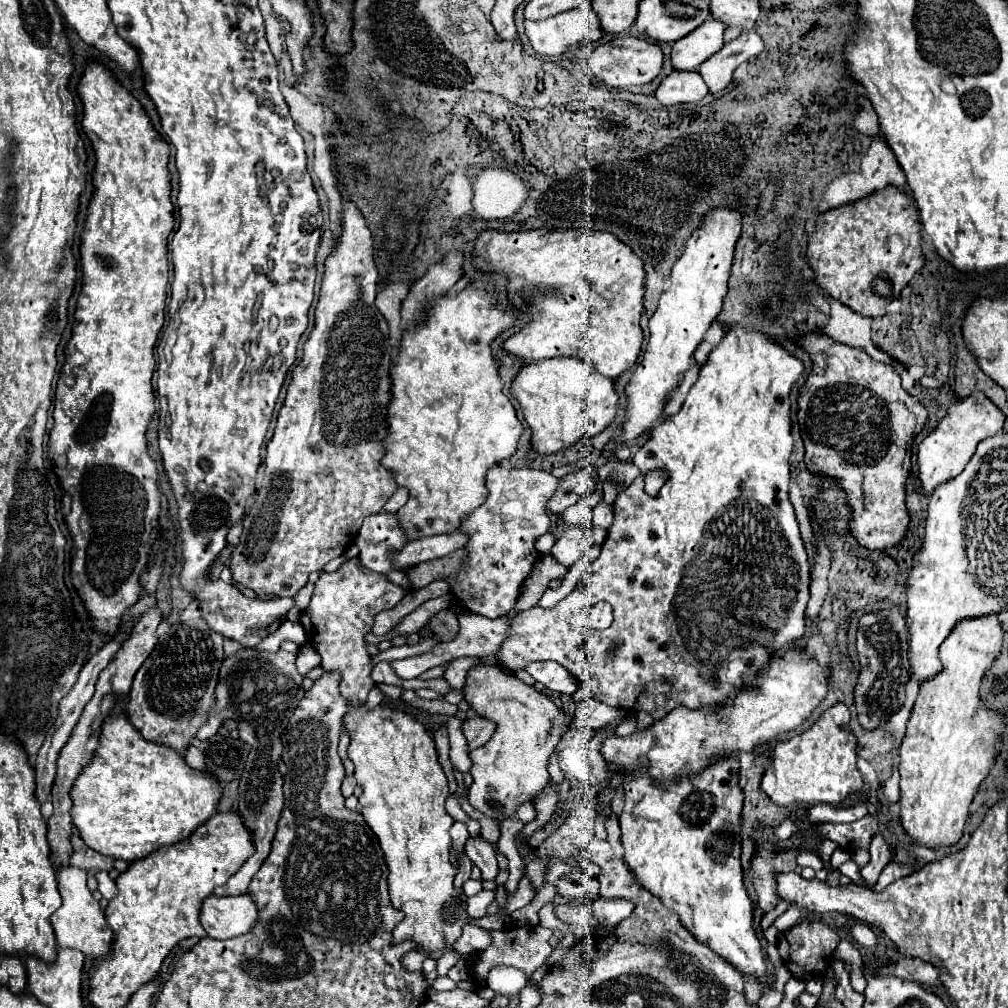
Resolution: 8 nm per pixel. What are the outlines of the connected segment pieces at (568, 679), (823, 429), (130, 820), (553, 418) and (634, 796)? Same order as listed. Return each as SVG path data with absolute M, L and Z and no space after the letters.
M539 661L539 663L531 663L525 667L525 671L539 683L543 683L547 689L557 691L557 693L575 693L579 681L559 663L555 661Z
M811 333L811 335L805 335L805 339L801 339L803 347L811 353L813 357L813 371L811 375L807 377L807 383L801 387L799 391L799 413L797 413L797 419L799 419L799 427L801 427L801 437L803 437L803 443L805 443L805 465L811 473L821 473L821 475L827 475L827 477L835 477L839 481L839 485L847 491L847 497L849 497L849 505L853 507L853 517L851 517L851 533L855 535L855 539L863 545L863 547L869 547L869 549L887 549L887 547L895 547L899 545L899 541L905 537L907 533L907 525L909 525L909 511L907 511L907 505L905 505L905 483L911 475L911 443L915 439L915 435L923 429L925 421L927 421L927 409L915 399L911 397L903 387L901 387L901 379L899 375L893 371L891 365L887 363L879 363L875 359L871 359L865 349L861 347L851 347L851 345L845 345L845 343L839 343L827 335L819 335L819 333Z
M121 699L103 723L93 761L71 789L71 817L87 847L123 861L145 859L165 845L187 839L205 823L223 797L215 773L195 771L171 747L151 743L125 719Z
M555 357L525 365L511 383L511 395L523 409L523 417L533 431L531 445L539 453L557 453L585 435L599 435L613 423L619 407L615 383L575 357Z
M727 757L721 763L715 763L711 767L707 767L703 773L699 773L697 777L691 779L683 779L677 785L665 785L665 783L655 783L645 771L635 771L635 773L625 773L625 805L623 805L623 813L619 815L619 825L621 825L621 843L623 843L623 851L625 851L625 863L629 865L631 873L635 875L635 881L639 885L643 885L647 891L651 891L655 897L661 899L663 907L671 907L679 917L683 927L687 927L687 931L691 931L691 935L695 935L695 939L711 939L711 949L721 955L725 961L729 961L743 977L747 979L757 979L763 985L769 987L769 975L767 975L767 955L763 953L761 941L757 937L757 931L753 927L753 905L751 899L747 897L745 885L743 885L743 867L741 867L741 827L739 827L739 817L741 817L741 809L743 809L743 791L739 787L739 777L737 777L737 769L739 769L739 759L735 757Z

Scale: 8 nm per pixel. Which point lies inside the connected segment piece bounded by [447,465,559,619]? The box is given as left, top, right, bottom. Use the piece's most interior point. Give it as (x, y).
(502, 533)

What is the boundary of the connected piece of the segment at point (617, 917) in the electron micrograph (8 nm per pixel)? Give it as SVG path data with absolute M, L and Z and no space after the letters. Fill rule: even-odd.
M599 899L597 903L593 903L593 915L599 921L595 931L609 925L617 925L621 919L629 917L631 911L633 911L633 903L627 899L613 899L613 901Z

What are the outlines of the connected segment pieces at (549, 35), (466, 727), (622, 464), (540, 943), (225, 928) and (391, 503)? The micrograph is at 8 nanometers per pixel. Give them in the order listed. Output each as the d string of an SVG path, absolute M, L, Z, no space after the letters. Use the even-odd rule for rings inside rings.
M571 9L543 21L525 21L525 35L539 55L561 55L581 43L601 39L599 17L591 9Z
M477 715L473 719L469 717L463 723L463 735L469 743L469 749L477 749L479 745L485 745L491 739L491 735L495 733L495 729L497 729L497 725L481 715Z
M611 459L599 465L597 475L603 483L603 501L613 503L615 497L633 483L633 479L639 475L639 469L631 461Z
M511 925L507 927L505 931L491 931L493 935L493 943L471 957L471 965L473 965L473 973L475 973L475 981L477 983L485 983L485 975L487 971L493 967L493 965L511 965L511 967L517 967L517 969L523 969L529 977L531 973L541 967L549 953L551 953L551 947L549 947L549 937L553 935L551 929L545 929L545 927L521 927L521 925Z
M251 893L237 897L209 895L203 901L199 921L211 939L231 939L245 935L257 923L255 899Z
M399 487L399 489L397 489L393 495L391 495L391 499L385 503L383 511L389 511L389 513L399 511L399 509L405 505L407 497L409 497L409 491L407 491L407 489L403 489L403 487Z

